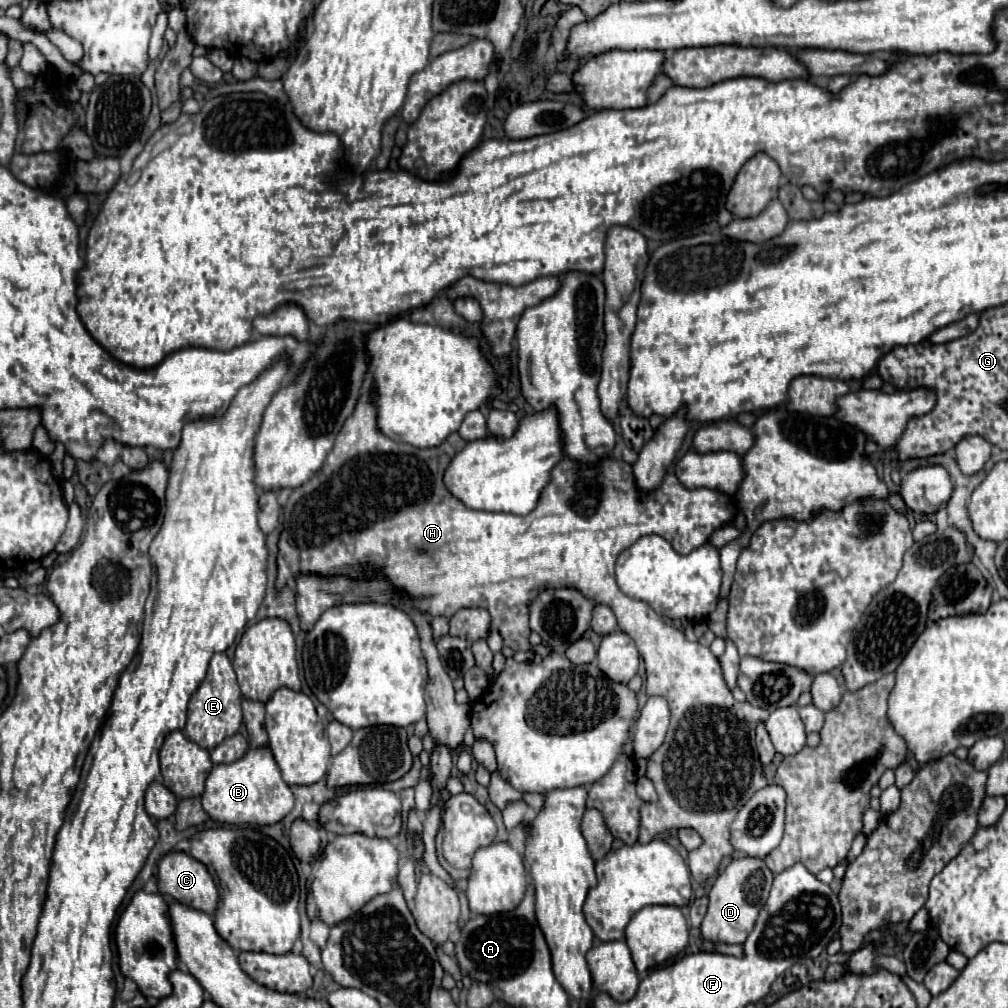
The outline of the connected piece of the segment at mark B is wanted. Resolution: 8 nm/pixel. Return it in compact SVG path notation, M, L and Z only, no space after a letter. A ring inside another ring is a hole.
M250 748L240 760L232 764L216 764L210 770L202 806L212 820L222 824L272 826L294 808L294 796L290 786L282 780L272 752L268 748Z

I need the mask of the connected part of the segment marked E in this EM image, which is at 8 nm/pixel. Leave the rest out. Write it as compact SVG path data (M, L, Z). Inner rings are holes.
M214 654L206 672L204 682L192 694L188 704L188 722L184 726L184 736L206 750L214 750L224 738L234 736L242 726L242 694L232 670L232 662L226 654Z

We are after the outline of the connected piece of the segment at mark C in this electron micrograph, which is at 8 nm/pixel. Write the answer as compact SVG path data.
M168 852L168 854L164 854L158 860L156 876L158 876L158 892L164 898L170 898L170 900L176 900L176 902L180 902L184 906L202 910L202 912L206 912L210 916L214 914L216 904L218 904L218 890L214 886L212 876L206 870L206 866L200 864L198 860L194 860L192 856L188 856L184 852Z

